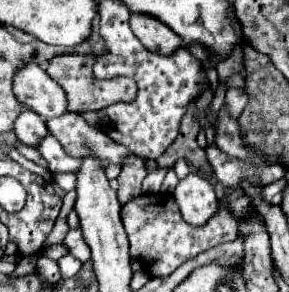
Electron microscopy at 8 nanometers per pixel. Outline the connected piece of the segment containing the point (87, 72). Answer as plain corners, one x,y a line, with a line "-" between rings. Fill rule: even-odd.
59,54
55,58
49,60
47,66
47,74
61,84
61,88
67,94
67,110
69,112
99,112
103,108
107,108
109,104
115,102
129,102
135,98
137,94
137,86
131,78
125,80
97,80
93,76
93,64
95,64
97,56
93,54

